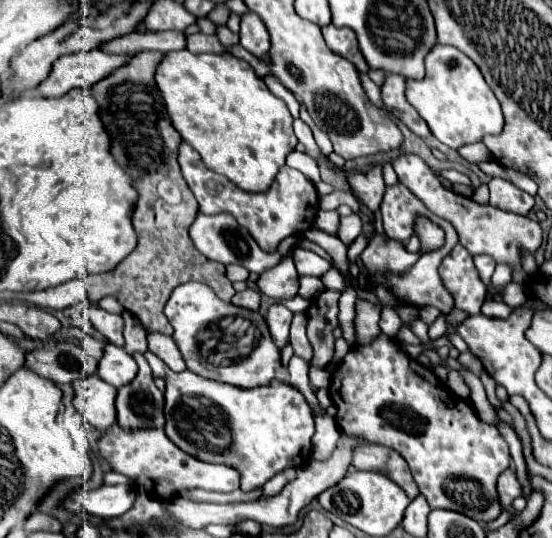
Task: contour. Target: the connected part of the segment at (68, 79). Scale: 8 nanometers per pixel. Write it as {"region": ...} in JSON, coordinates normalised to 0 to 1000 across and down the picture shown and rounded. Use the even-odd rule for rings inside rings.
{"region":[[[183,91],[118,102],[100,113],[89,143],[67,162],[78,180],[111,180],[136,162],[165,165],[176,151],[230,121],[237,102],[183,99]]]}

